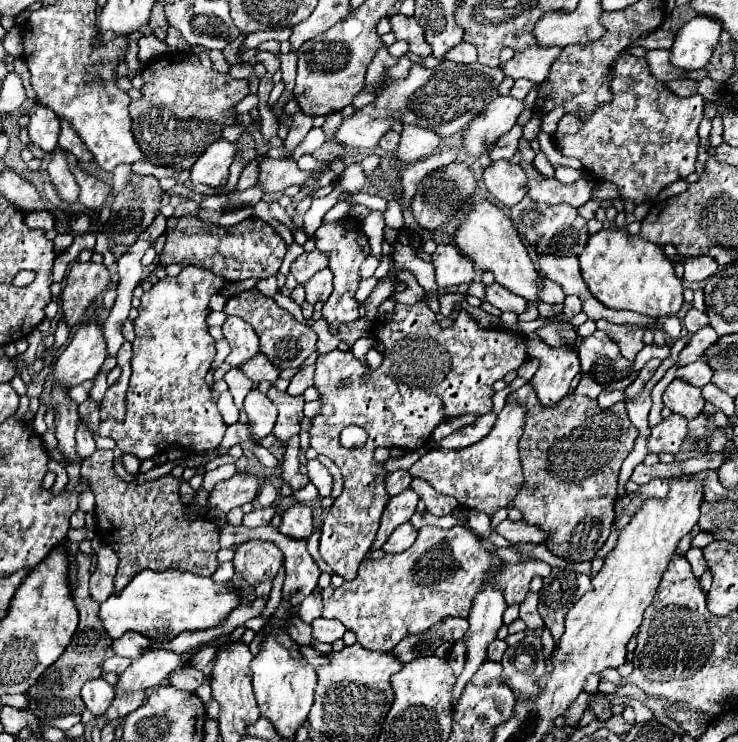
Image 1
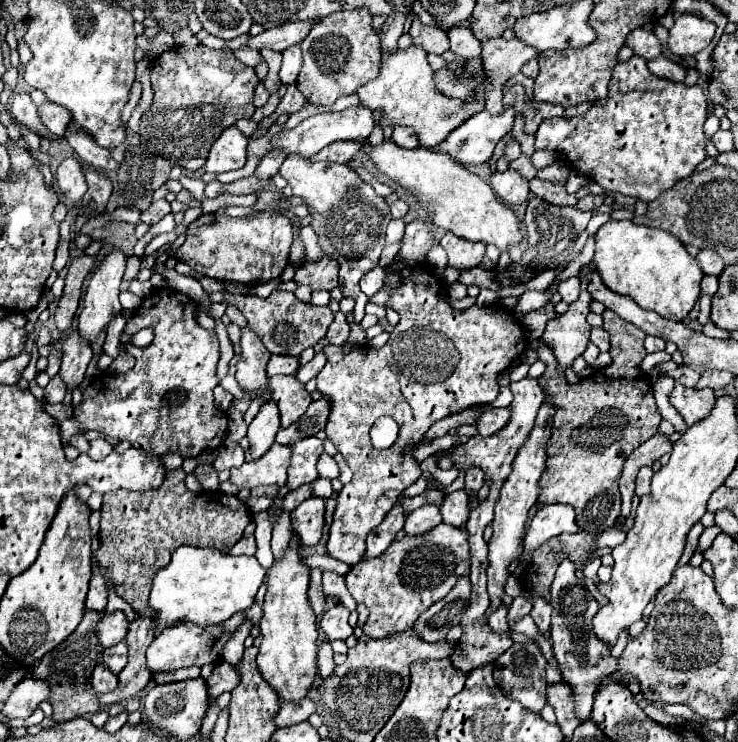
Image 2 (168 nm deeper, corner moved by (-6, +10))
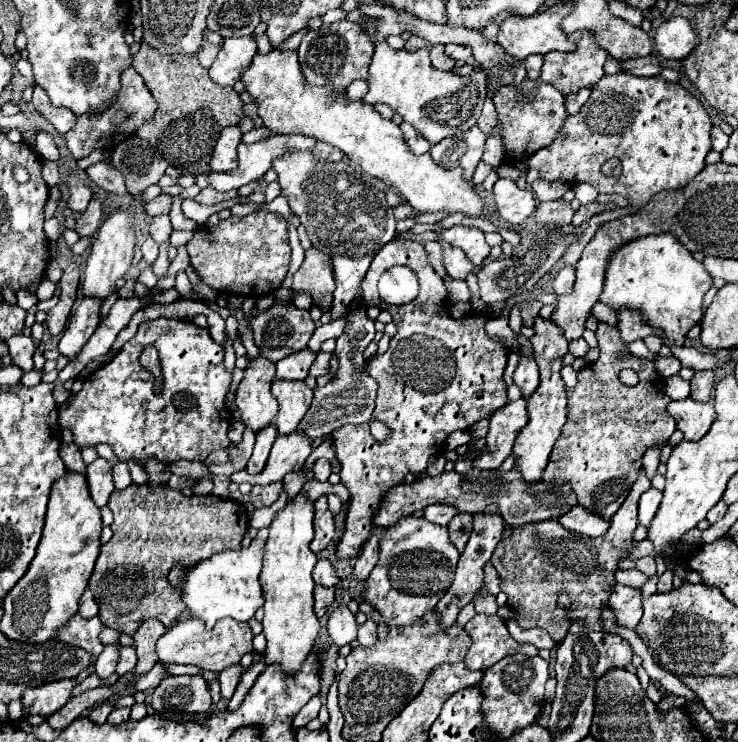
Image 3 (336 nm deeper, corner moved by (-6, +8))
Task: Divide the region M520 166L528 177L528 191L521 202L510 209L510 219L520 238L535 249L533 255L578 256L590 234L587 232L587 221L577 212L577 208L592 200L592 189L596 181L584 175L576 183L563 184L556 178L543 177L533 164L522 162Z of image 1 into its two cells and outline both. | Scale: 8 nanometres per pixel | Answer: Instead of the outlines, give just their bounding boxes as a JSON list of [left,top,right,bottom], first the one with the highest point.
[[520,162,596,208],[510,196,590,256]]

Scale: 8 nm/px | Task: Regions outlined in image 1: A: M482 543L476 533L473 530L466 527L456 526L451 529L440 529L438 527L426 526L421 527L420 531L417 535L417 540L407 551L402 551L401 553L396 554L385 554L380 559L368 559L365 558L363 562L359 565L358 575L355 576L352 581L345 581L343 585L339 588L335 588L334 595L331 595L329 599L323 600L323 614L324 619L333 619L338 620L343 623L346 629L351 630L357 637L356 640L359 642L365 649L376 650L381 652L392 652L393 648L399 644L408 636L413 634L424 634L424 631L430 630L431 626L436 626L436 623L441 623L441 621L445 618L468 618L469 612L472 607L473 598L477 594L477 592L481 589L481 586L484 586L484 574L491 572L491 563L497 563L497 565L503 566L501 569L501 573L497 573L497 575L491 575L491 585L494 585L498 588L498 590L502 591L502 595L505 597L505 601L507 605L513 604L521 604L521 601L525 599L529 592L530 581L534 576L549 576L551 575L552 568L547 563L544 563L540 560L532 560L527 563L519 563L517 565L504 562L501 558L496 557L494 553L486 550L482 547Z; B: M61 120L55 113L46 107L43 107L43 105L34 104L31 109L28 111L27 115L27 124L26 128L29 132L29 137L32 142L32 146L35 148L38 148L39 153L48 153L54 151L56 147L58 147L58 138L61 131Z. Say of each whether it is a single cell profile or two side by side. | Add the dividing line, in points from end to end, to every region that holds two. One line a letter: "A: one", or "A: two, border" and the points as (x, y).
A: one
B: one

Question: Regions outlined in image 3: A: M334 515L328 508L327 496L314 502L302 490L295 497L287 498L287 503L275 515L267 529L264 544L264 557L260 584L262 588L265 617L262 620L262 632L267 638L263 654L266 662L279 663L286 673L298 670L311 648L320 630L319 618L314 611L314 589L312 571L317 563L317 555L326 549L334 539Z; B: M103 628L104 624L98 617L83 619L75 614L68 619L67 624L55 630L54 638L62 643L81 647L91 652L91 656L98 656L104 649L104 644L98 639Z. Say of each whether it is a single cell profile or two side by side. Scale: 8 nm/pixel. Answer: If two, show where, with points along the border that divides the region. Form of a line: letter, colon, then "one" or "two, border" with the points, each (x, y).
A: two, border (314, 502), (313, 537), (309, 543), (309, 548), (315, 554)
B: one

